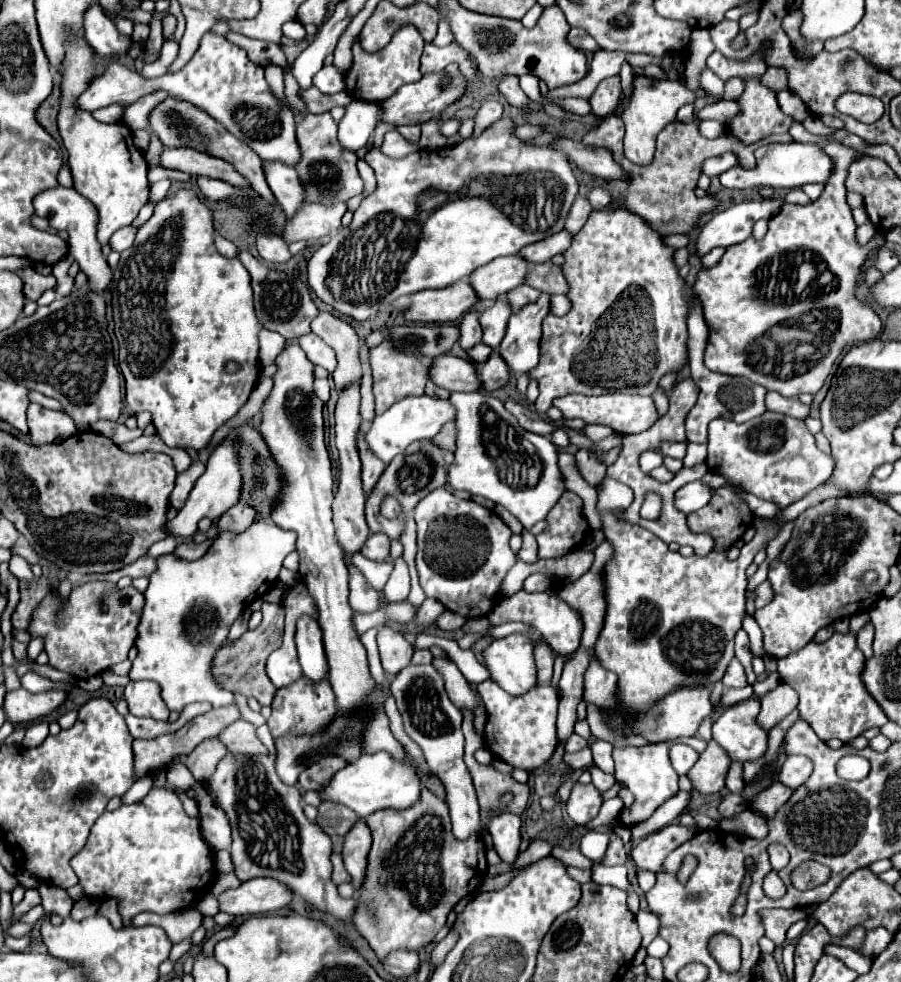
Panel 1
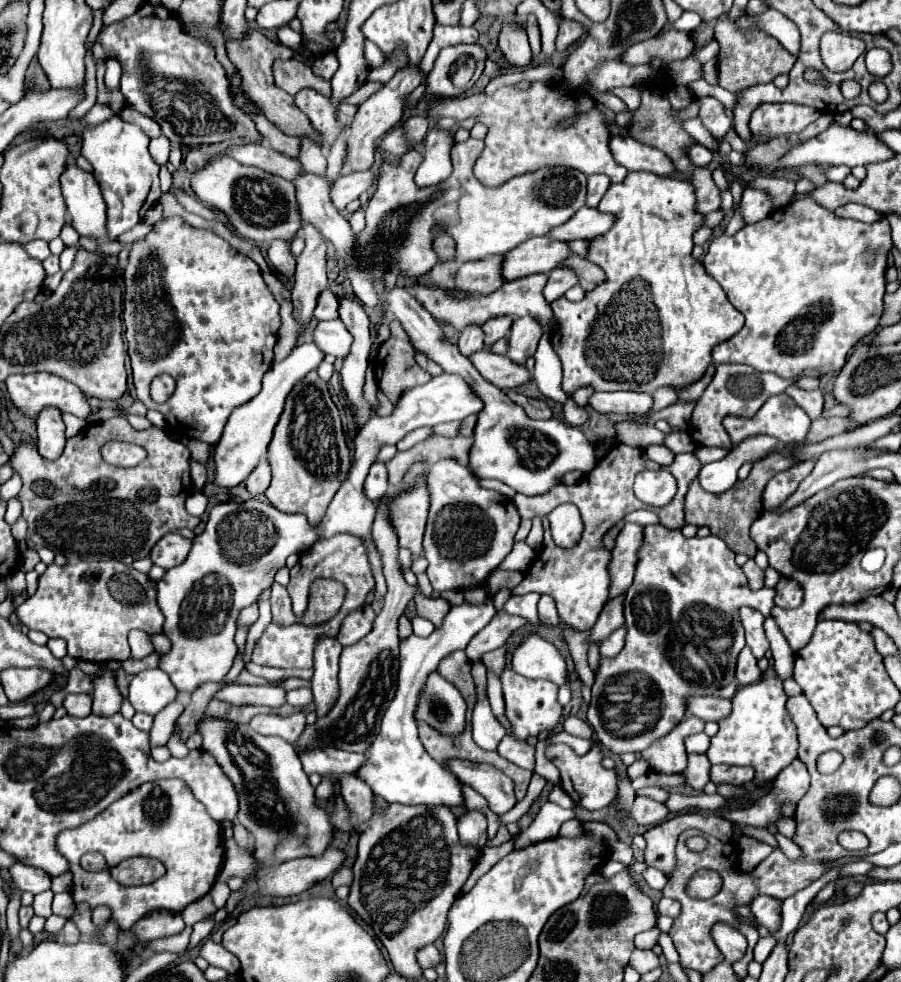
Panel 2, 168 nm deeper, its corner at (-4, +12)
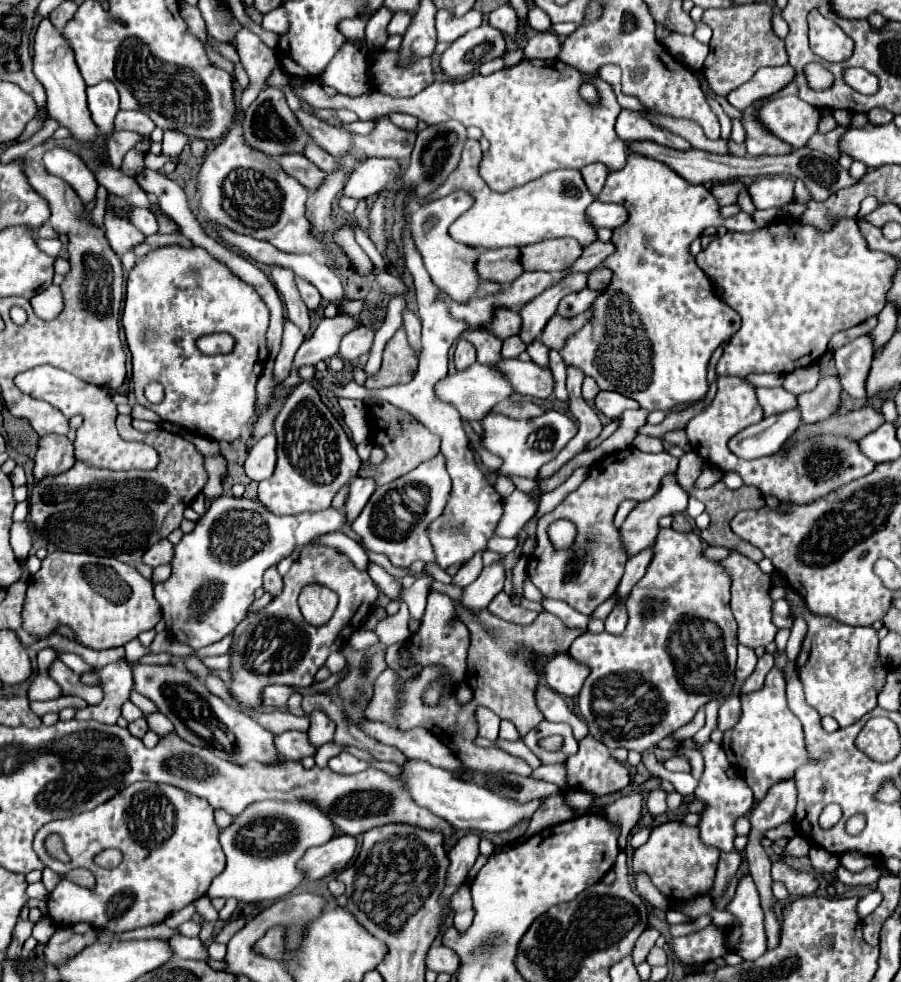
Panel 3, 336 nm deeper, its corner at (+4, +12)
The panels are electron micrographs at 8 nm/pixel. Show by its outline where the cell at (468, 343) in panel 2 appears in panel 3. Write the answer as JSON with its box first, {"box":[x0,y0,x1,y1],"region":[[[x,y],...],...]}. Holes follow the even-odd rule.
{"box":[453,339,475,369],"region":[[[461,339],[455,347],[455,355],[453,355],[453,361],[455,361],[455,367],[457,369],[467,369],[469,365],[475,363],[475,349],[469,341]]]}

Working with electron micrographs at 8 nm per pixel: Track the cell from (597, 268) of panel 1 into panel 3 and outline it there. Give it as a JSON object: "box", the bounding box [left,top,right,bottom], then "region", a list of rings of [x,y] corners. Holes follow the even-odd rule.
{"box":[561,153,759,411],"region":[[[631,153],[623,169],[607,175],[607,183],[597,199],[603,203],[625,205],[629,219],[613,231],[611,241],[615,243],[615,253],[603,263],[615,273],[613,281],[595,301],[593,319],[567,339],[567,345],[561,351],[563,361],[583,369],[583,373],[593,377],[601,389],[631,397],[647,411],[671,411],[675,405],[701,401],[709,391],[705,379],[707,363],[713,351],[737,333],[741,319],[737,311],[719,301],[709,277],[697,267],[689,253],[689,245],[711,225],[725,227],[727,231],[749,233],[759,229],[757,223],[743,211],[733,217],[721,217],[717,199],[707,187],[691,185],[681,175],[673,173],[673,169],[667,169],[665,163],[641,157],[639,153]]]}

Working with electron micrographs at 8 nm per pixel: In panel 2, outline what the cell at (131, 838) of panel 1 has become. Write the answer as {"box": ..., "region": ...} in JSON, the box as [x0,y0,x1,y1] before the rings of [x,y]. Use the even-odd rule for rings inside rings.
{"box":[57,779,225,929],"region":[[[161,779],[161,781],[149,781],[143,783],[139,789],[127,793],[125,797],[121,797],[119,801],[111,803],[103,813],[99,813],[93,821],[89,821],[87,825],[75,827],[75,829],[67,829],[61,831],[57,837],[57,849],[61,855],[65,855],[71,863],[71,873],[73,873],[73,889],[71,889],[71,897],[75,903],[79,901],[87,901],[93,907],[97,905],[107,905],[113,911],[113,919],[117,921],[117,925],[121,929],[131,929],[135,921],[139,921],[141,917],[149,915],[151,911],[173,911],[173,913],[181,913],[189,903],[201,899],[203,895],[209,893],[209,889],[213,887],[221,865],[223,865],[223,857],[225,857],[225,843],[219,837],[219,823],[213,821],[207,813],[205,807],[193,797],[191,789],[181,781],[181,779]],[[85,853],[101,853],[107,861],[107,867],[91,873],[85,871],[79,865],[79,859]],[[129,857],[153,857],[159,859],[165,865],[165,875],[155,879],[151,884],[143,884],[139,886],[125,887],[119,885],[117,881],[111,879],[109,869],[117,863],[121,863],[123,859]]]}

